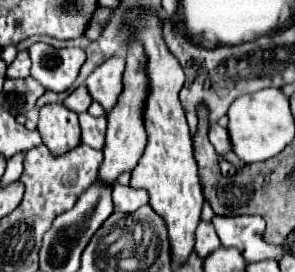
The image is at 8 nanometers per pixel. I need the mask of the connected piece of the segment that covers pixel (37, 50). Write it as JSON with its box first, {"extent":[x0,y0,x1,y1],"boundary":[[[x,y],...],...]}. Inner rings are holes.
{"extent":[30,43,86,93],"boundary":[[[34,43],[30,49],[32,69],[30,75],[44,87],[56,93],[66,91],[78,77],[78,71],[86,59],[82,49],[64,47],[56,49],[46,43]]]}

